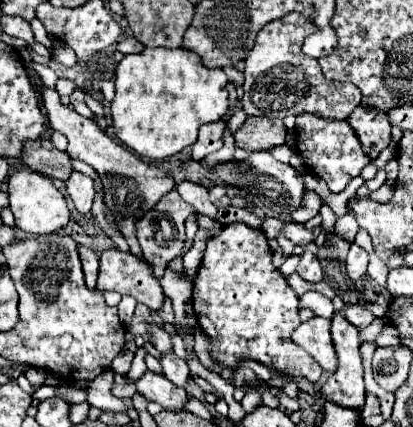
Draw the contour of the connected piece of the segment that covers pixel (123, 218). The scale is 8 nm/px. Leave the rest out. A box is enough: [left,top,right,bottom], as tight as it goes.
[41,85,175,257]

